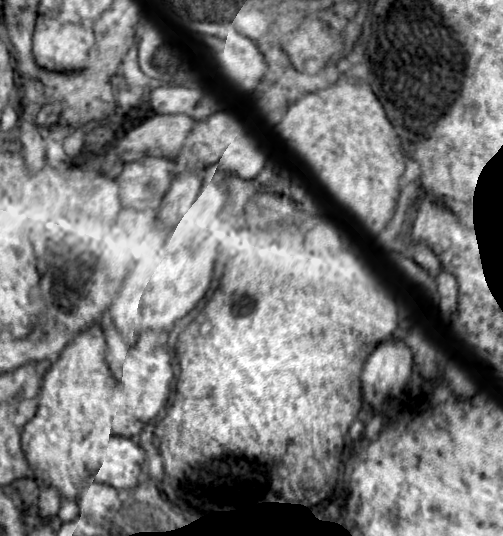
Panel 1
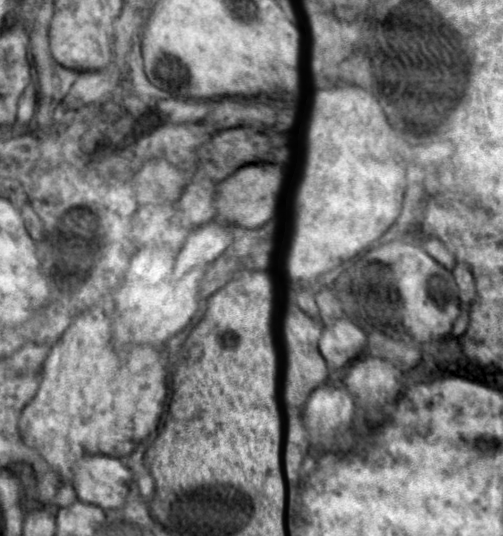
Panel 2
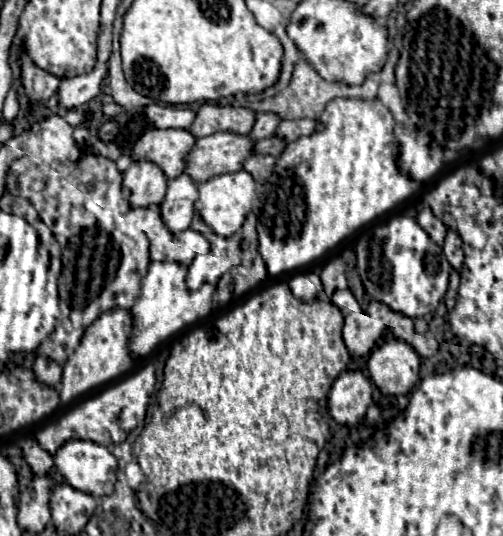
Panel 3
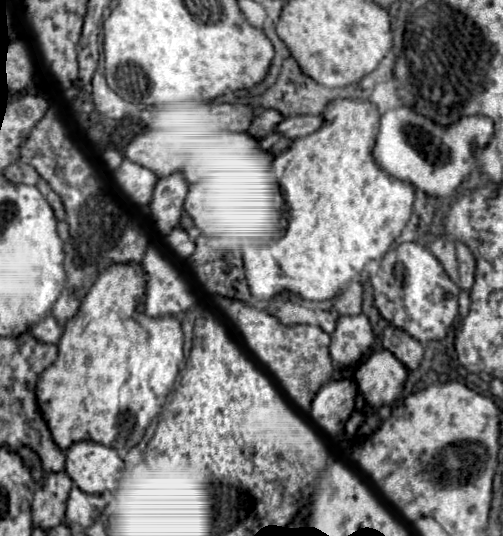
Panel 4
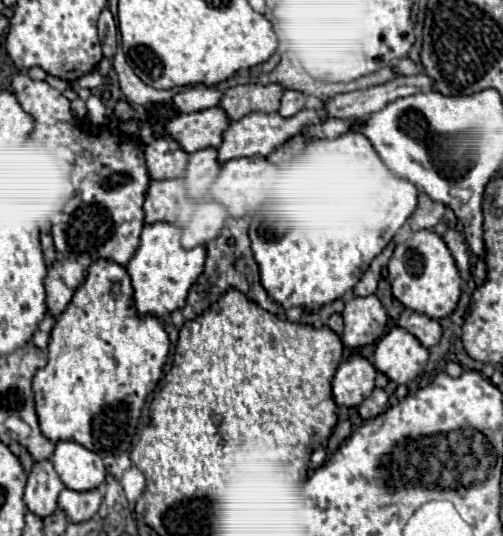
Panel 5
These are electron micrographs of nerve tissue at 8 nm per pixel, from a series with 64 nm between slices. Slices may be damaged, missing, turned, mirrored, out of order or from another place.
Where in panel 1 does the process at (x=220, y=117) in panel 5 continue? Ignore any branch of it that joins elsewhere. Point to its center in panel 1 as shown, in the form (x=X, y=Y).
(x=161, y=136)

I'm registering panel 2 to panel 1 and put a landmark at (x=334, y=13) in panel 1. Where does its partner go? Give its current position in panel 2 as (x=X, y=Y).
(x=334, y=16)

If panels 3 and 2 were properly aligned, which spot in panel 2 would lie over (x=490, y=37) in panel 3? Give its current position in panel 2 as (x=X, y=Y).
(x=470, y=23)

